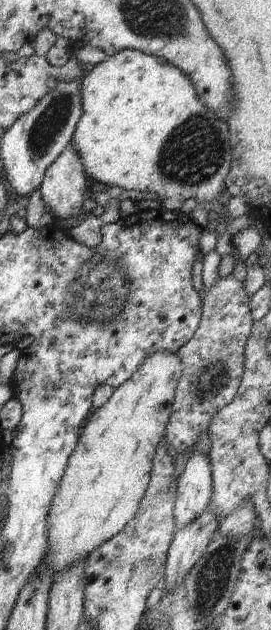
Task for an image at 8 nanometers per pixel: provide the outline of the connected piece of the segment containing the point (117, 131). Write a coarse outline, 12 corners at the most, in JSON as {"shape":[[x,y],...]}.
{"shape":[[169,61],[82,77],[71,143],[106,188],[199,203],[228,124]]}

